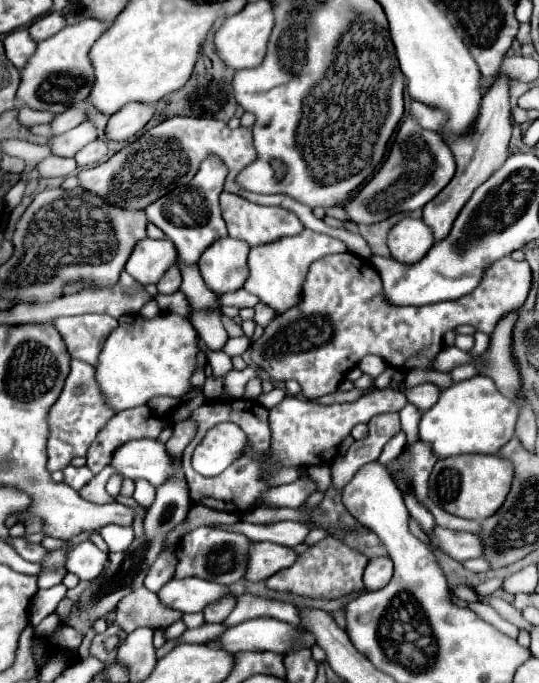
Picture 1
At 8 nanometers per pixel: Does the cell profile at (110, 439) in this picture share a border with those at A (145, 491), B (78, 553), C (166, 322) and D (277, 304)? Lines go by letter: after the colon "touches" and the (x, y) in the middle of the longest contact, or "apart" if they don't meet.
A: apart
B: apart
C: touches (132, 407)
D: apart

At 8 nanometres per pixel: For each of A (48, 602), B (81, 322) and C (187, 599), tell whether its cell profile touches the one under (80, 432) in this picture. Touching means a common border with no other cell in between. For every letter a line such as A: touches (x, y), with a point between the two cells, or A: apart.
A: apart
B: touches (83, 362)
C: apart

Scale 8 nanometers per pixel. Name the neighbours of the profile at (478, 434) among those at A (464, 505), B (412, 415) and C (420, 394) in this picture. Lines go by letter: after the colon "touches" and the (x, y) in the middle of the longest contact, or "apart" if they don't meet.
A: touches (468, 453)
B: touches (418, 426)
C: touches (434, 404)

